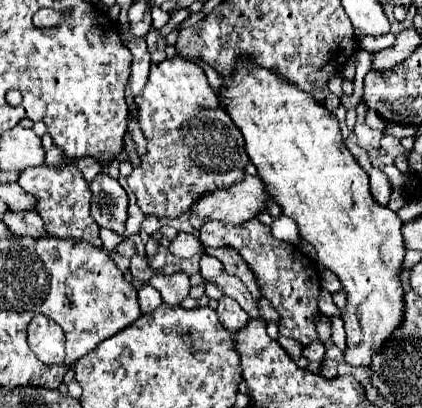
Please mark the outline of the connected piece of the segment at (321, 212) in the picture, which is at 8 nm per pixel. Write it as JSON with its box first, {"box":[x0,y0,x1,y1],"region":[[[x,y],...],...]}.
{"box":[219,62,405,366],"region":[[[237,62],[237,68],[235,68],[235,74],[233,74],[233,80],[225,84],[225,88],[221,90],[219,94],[219,100],[221,104],[225,106],[225,110],[229,112],[229,116],[233,118],[233,122],[237,124],[237,128],[243,132],[243,138],[245,138],[245,150],[251,158],[251,162],[257,166],[257,172],[261,176],[261,180],[265,182],[267,186],[267,192],[273,196],[273,202],[279,204],[283,208],[283,214],[293,218],[299,226],[299,232],[301,236],[315,248],[317,252],[317,260],[327,268],[331,270],[333,274],[337,274],[337,278],[341,280],[343,284],[343,292],[347,294],[347,304],[343,308],[343,322],[345,322],[345,330],[347,330],[347,350],[345,350],[345,360],[347,364],[351,366],[369,366],[371,364],[371,358],[375,352],[379,352],[377,348],[383,348],[387,344],[387,340],[401,328],[403,324],[403,314],[405,314],[405,302],[403,302],[403,288],[401,288],[401,270],[403,270],[403,258],[405,258],[405,240],[403,240],[403,234],[401,234],[401,218],[389,210],[387,206],[381,206],[373,200],[371,192],[369,192],[369,182],[367,182],[367,172],[355,162],[355,158],[351,156],[351,152],[345,148],[343,144],[343,138],[341,138],[341,130],[339,130],[339,122],[337,118],[323,106],[317,102],[317,98],[313,96],[307,96],[307,92],[299,90],[299,88],[291,88],[291,84],[285,84],[285,80],[281,80],[279,76],[275,76],[275,72],[269,72],[269,70],[263,70],[261,66],[253,64],[253,62]]]}

